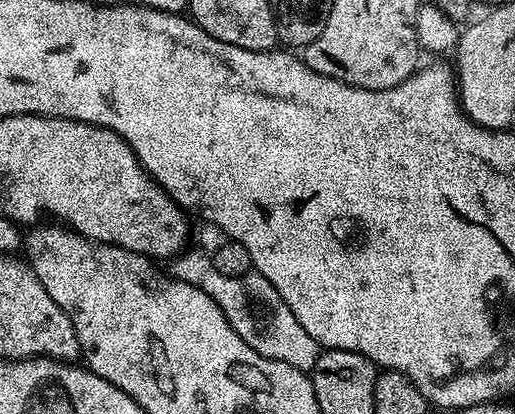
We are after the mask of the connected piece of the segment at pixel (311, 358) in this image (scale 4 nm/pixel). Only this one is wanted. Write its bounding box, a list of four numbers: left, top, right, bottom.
[173,247,321,371]

